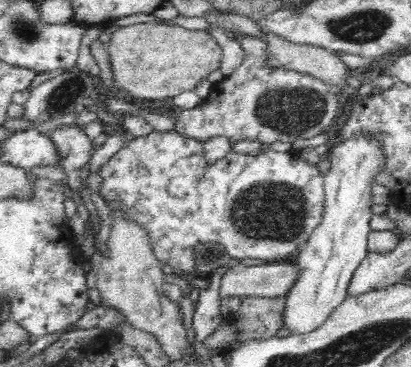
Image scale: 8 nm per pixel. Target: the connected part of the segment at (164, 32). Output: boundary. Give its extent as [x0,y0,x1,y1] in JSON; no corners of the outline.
[108,23,222,100]

